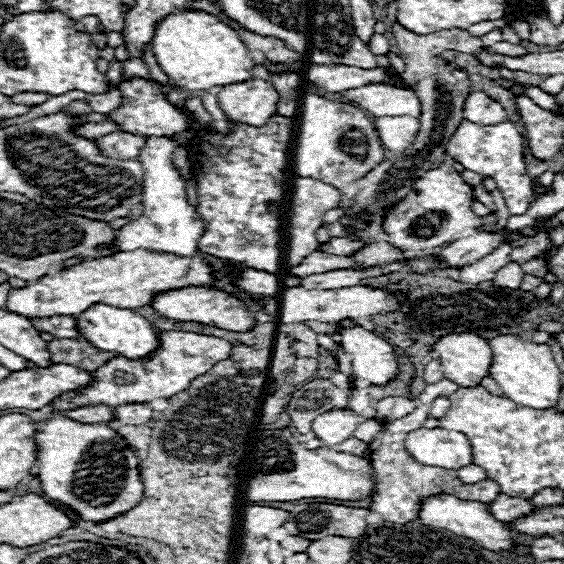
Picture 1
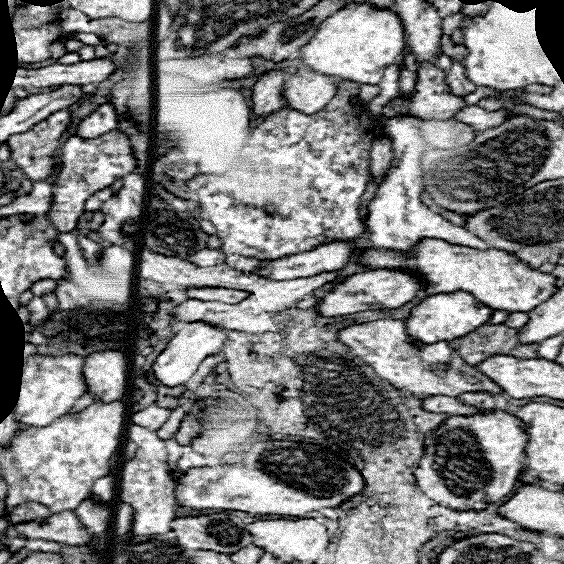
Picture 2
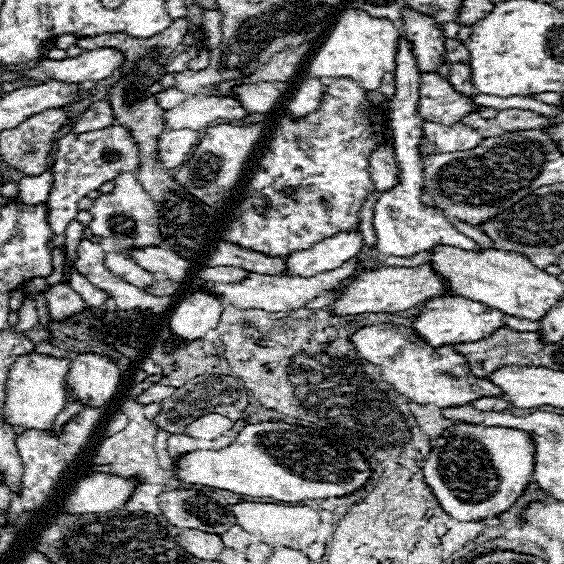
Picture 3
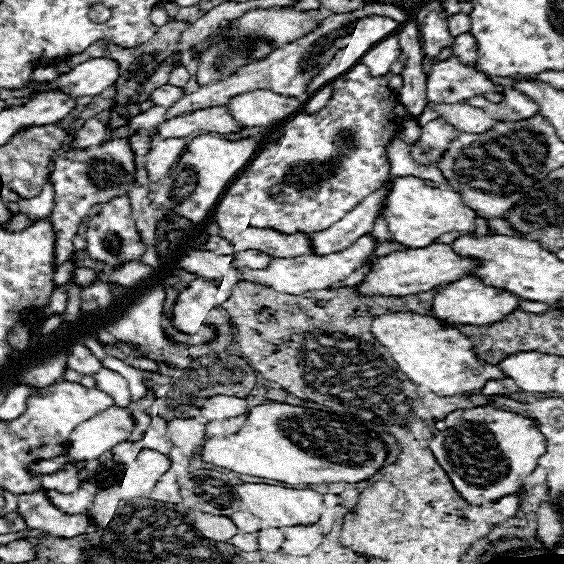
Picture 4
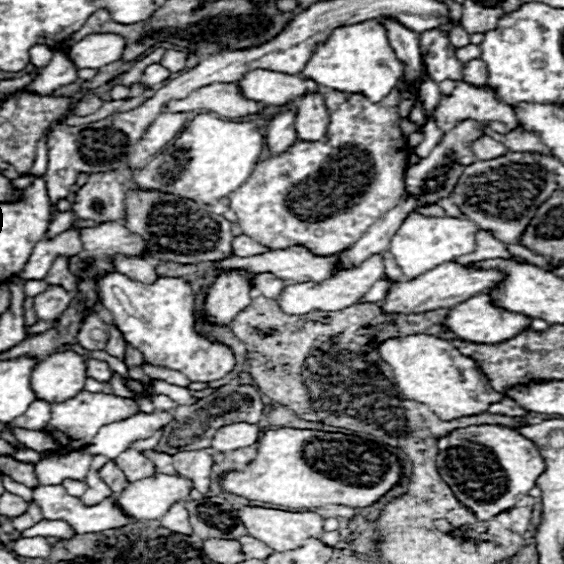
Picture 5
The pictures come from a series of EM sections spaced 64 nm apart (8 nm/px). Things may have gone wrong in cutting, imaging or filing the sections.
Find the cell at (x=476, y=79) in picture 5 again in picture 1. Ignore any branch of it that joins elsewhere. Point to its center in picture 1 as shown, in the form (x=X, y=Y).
(x=103, y=103)

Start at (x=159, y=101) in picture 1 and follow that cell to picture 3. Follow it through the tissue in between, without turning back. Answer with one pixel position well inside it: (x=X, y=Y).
(x=439, y=103)

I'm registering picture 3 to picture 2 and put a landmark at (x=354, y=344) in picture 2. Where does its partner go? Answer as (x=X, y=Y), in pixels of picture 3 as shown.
(x=356, y=347)

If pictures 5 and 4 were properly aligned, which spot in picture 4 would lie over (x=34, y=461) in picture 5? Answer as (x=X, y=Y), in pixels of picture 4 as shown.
(x=16, y=458)

